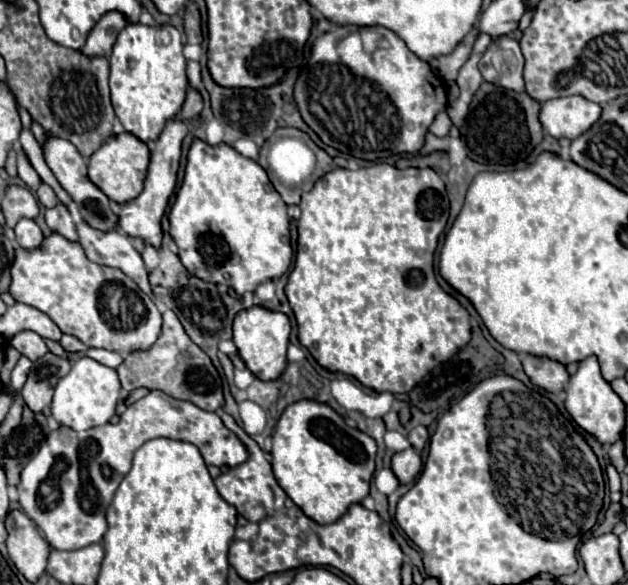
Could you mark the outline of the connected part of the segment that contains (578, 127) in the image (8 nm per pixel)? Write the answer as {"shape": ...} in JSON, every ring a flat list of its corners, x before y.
{"shape":[[577,95,543,101,539,109,539,121,543,129,555,139,577,139,599,119,599,115,601,105,585,101,585,97]]}

